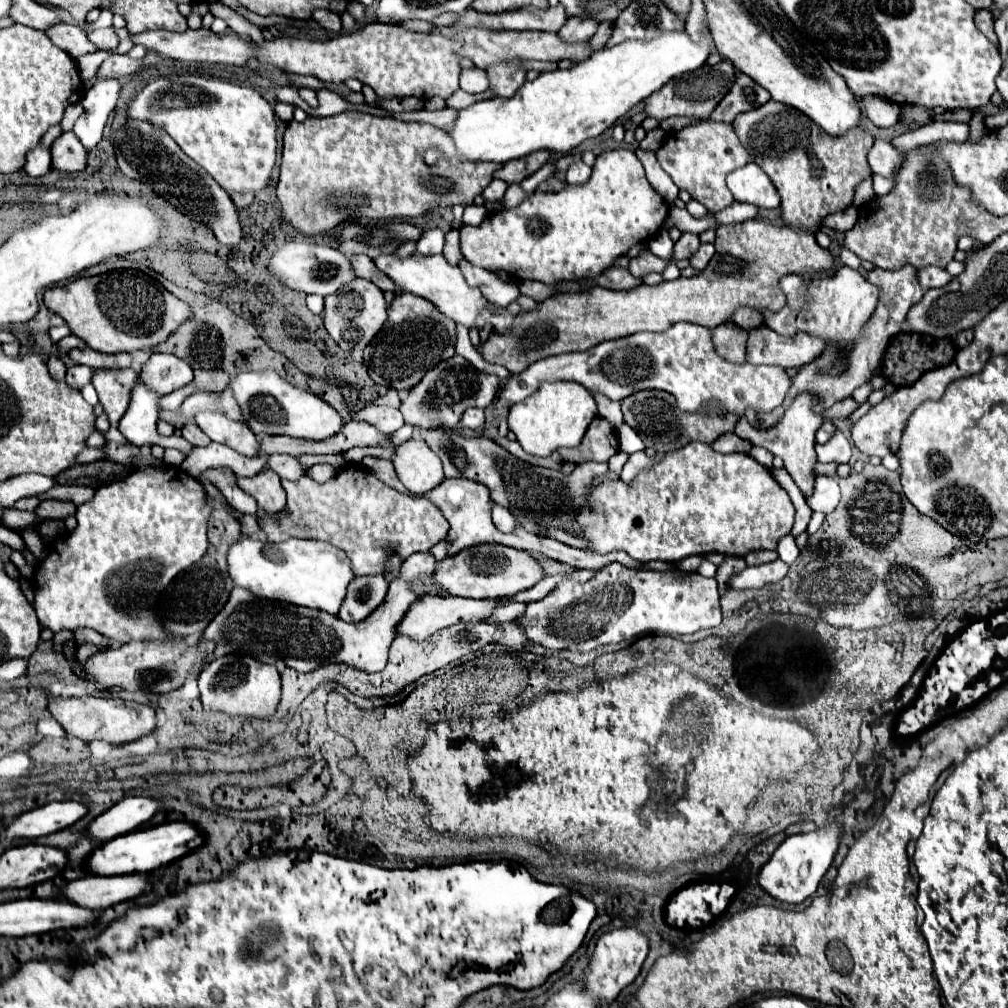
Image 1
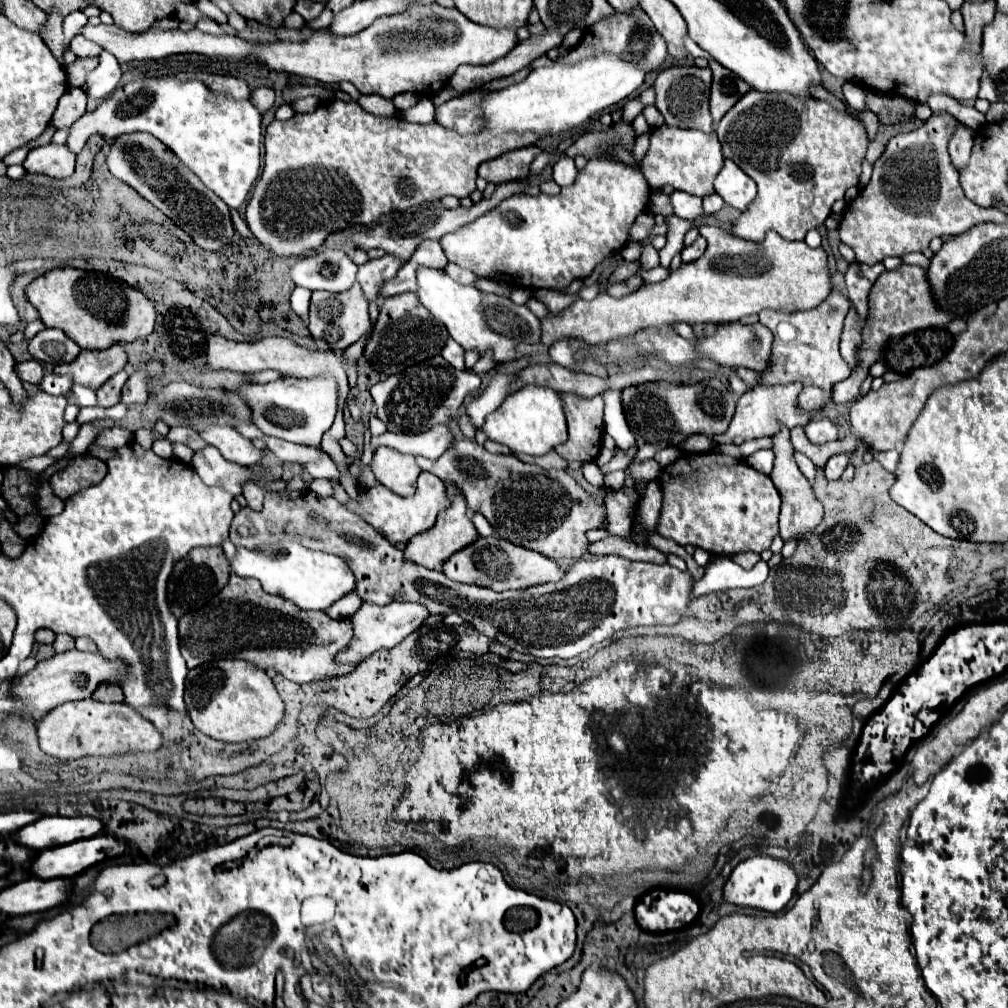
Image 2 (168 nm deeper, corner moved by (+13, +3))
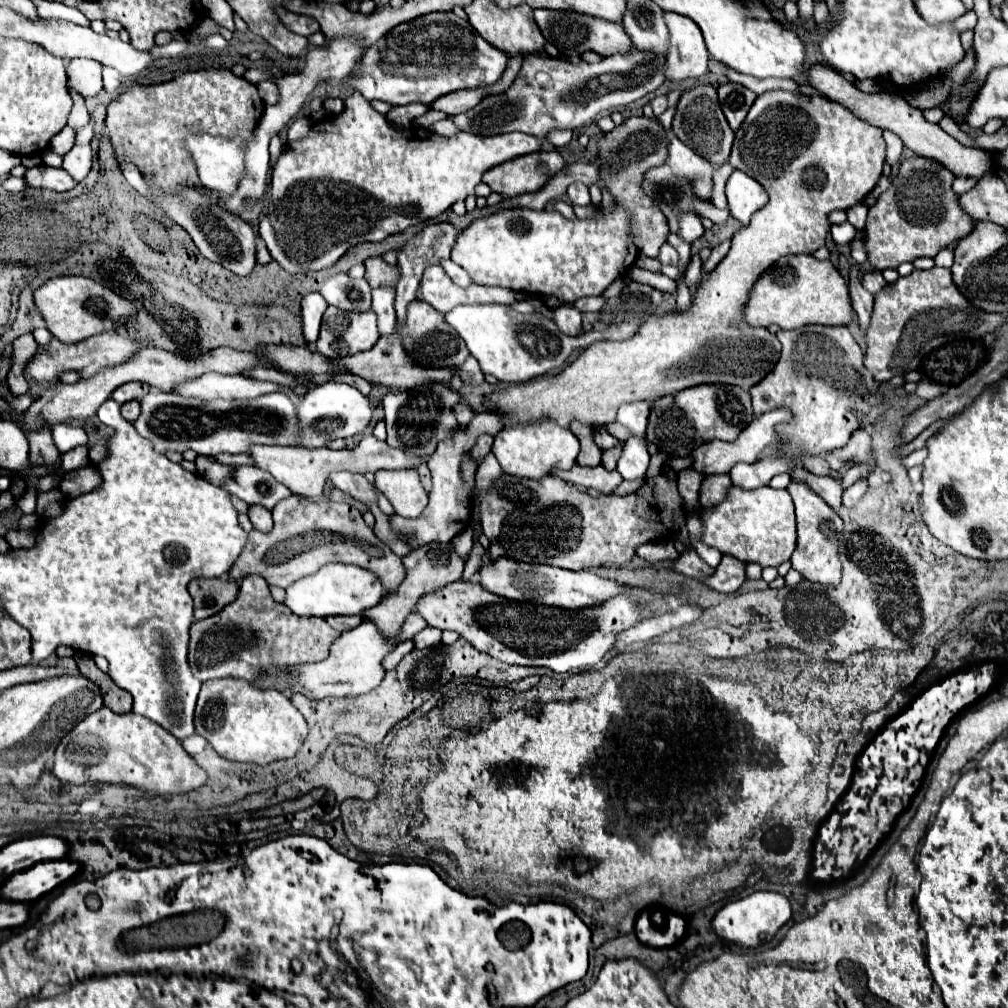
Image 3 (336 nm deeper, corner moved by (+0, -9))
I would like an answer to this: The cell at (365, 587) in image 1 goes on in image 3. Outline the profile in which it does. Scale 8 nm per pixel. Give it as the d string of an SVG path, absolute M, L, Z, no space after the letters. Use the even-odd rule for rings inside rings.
M329 616L329 618L325 618L327 620L327 624L331 626L331 628L335 628L337 632L347 632L347 630L353 630L353 628L357 628L361 622L363 622L363 616Z

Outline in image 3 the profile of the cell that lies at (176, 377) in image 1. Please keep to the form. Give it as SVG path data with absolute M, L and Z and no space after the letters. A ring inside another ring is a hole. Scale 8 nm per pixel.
M131 400L131 402L127 402L127 404L121 406L121 414L129 422L135 422L139 418L139 412L141 412L141 404L137 400Z

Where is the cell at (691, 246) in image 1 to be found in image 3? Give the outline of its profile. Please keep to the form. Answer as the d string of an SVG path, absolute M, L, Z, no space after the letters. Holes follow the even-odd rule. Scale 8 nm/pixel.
M599 296L599 298L581 298L575 302L575 308L579 308L581 312L601 312L607 304L607 298Z

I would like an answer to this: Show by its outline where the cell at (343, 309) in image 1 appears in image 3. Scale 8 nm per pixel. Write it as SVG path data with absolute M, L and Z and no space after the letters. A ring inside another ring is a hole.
M329 306L323 314L321 334L315 342L317 352L327 358L345 358L373 348L379 340L377 316L367 312L343 312Z

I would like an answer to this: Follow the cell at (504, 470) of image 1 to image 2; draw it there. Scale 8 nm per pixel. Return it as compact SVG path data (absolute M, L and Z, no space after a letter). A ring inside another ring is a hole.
M468 438L458 440L454 448L448 448L436 460L416 458L416 464L426 472L436 474L440 480L456 482L466 496L468 508L480 512L500 538L540 552L552 560L582 558L590 546L586 532L600 528L606 518L606 494L586 494L586 490L564 470L542 470L512 454L490 454Z

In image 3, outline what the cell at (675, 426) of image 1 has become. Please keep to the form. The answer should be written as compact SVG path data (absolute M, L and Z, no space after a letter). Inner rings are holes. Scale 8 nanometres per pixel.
M703 384L655 400L647 424L647 442L657 446L659 452L651 456L651 464L645 476L647 482L651 482L655 476L661 474L661 468L667 460L689 456L695 448L699 448L699 444L711 440L725 440L725 442L735 440L751 420L753 420L751 396L739 386Z

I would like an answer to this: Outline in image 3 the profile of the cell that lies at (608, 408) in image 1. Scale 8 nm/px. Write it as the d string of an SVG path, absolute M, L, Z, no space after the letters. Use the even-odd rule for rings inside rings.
M483 412L477 414L467 428L463 430L461 426L455 430L455 436L447 442L441 442L435 450L435 454L429 458L427 466L431 470L432 490L428 494L429 504L425 508L425 512L417 518L403 518L399 514L389 516L389 524L395 532L399 532L407 544L411 546L411 550L417 550L423 544L429 542L451 542L453 536L457 536L459 532L463 532L469 526L471 520L471 504L469 504L469 492L467 488L463 488L461 476L459 476L459 464L461 464L461 456L465 452L469 452L477 440L477 436L491 432L491 436L495 436L495 432L499 432L503 428L503 414L501 412Z

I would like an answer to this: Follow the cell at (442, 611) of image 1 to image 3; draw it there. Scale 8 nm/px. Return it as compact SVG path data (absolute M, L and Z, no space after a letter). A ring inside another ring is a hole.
M412 613L403 624L403 628L399 630L399 636L393 638L383 638L379 632L379 628L375 628L375 622L363 620L361 626L343 632L333 648L331 648L331 656L323 662L315 662L315 664L303 664L301 668L291 668L287 672L269 672L267 680L257 680L255 686L259 688L277 688L277 690L291 690L291 692L301 692L307 698L327 698L327 696L357 696L357 694L365 694L373 688L377 688L385 676L385 668L383 668L383 660L387 656L387 652L391 652L391 648L399 646L403 640L413 640L413 636L427 628L428 623L418 613Z

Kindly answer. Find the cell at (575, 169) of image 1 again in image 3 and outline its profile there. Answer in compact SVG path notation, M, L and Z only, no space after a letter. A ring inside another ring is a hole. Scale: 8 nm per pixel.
M579 182L579 184L571 184L567 188L567 196L571 200L571 204L579 204L579 206L589 206L589 188L587 184Z

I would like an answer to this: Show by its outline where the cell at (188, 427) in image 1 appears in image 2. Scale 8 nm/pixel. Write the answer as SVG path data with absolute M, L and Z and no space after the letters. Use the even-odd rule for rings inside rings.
M206 446L202 452L194 452L194 458L190 462L194 472L202 478L204 484L210 486L222 486L232 496L238 496L242 492L244 482L262 482L262 474L254 474L250 468L228 462L218 448Z

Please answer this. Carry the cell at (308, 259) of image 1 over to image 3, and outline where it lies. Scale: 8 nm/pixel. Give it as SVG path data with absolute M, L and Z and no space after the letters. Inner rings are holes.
M339 272L327 278L319 292L327 304L347 312L365 312L371 308L371 288L367 280L355 280L347 272Z

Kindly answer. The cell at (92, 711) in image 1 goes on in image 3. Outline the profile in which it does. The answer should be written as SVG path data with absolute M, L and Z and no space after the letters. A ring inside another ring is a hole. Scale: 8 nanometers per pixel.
M107 706L81 720L55 750L53 774L61 782L113 782L159 794L189 792L207 782L207 774L183 750L179 740L139 714L115 714Z

